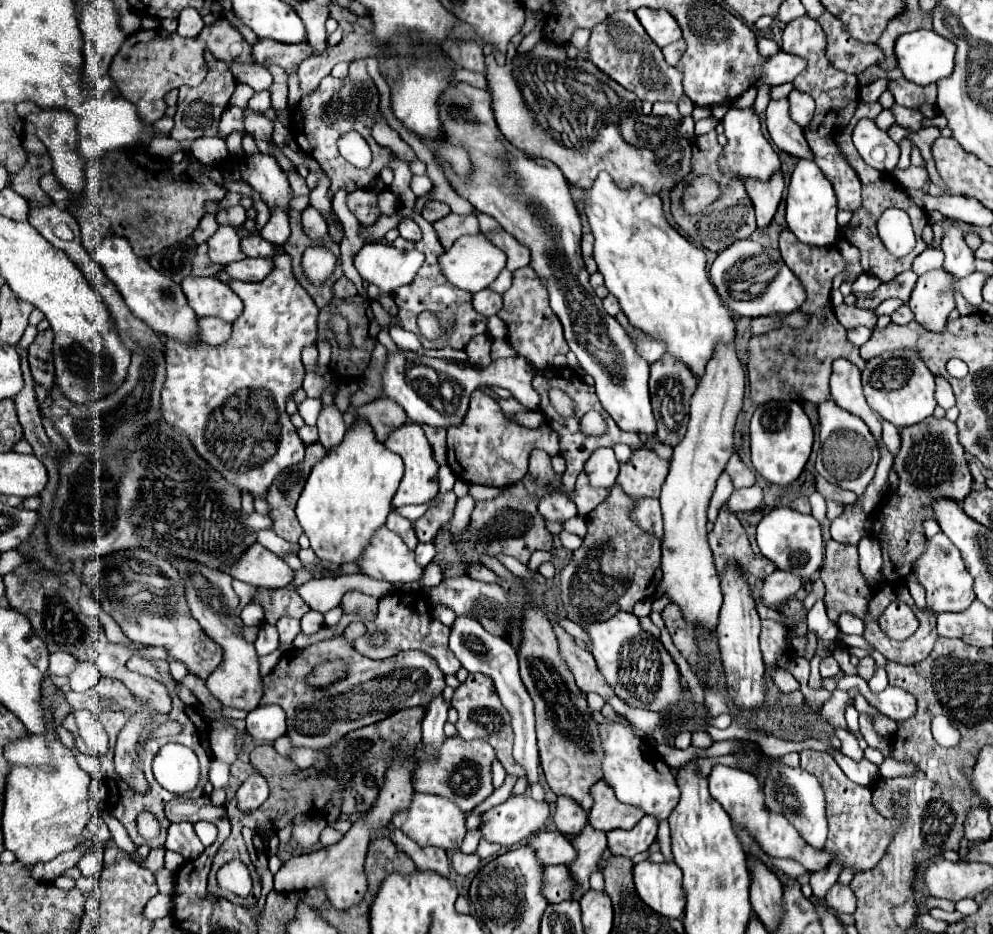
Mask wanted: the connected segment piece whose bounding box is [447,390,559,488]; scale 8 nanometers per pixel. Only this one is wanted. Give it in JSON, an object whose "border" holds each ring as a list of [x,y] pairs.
{"border":[[[475,390],[471,394],[469,410],[461,426],[447,428],[447,462],[453,474],[465,482],[475,482],[483,486],[507,486],[521,480],[527,472],[527,460],[533,448],[543,448],[551,456],[559,452],[559,434],[543,424],[539,430],[529,430],[519,424],[509,422],[499,404],[485,392]]]}

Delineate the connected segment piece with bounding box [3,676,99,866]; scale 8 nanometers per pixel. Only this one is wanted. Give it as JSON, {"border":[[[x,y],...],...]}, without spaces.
{"border":[[[49,676],[43,678],[41,684],[41,706],[45,706],[45,714],[49,714],[49,722],[53,722],[53,742],[49,738],[37,738],[37,734],[29,734],[29,738],[19,738],[5,744],[5,760],[9,762],[9,774],[5,784],[5,808],[3,808],[3,836],[5,848],[15,852],[17,860],[25,866],[33,866],[37,862],[49,862],[57,854],[73,850],[79,842],[83,828],[89,818],[99,810],[97,804],[91,802],[91,776],[77,764],[75,752],[65,748],[55,722],[51,698],[59,692]]]}

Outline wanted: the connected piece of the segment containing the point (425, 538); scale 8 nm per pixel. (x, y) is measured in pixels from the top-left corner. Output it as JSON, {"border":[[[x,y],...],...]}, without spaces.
{"border":[[[455,494],[453,500],[443,500],[441,504],[429,508],[417,522],[415,522],[415,534],[419,538],[419,542],[433,542],[433,538],[437,536],[439,528],[451,520],[453,516],[453,508],[455,508]]]}

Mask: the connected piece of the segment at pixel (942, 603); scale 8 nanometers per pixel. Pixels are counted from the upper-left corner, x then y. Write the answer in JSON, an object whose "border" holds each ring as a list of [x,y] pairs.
{"border":[[[943,532],[935,534],[927,542],[927,550],[915,562],[913,572],[915,572],[917,580],[923,584],[923,588],[927,590],[927,608],[931,608],[933,612],[963,612],[975,600],[973,578],[967,572],[959,550],[953,546],[953,542],[949,538],[945,538]]]}

